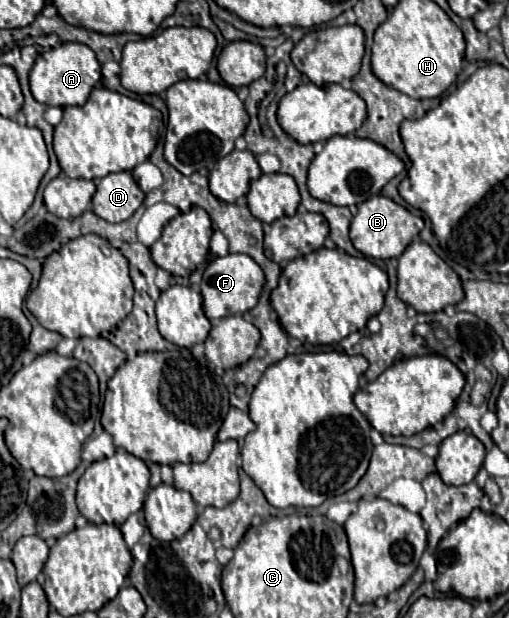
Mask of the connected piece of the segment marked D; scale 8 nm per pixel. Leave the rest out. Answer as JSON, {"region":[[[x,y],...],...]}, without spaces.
{"region":[[[129,171],[109,173],[97,183],[97,193],[93,195],[93,211],[111,223],[129,219],[143,203],[145,193],[135,183]]]}

